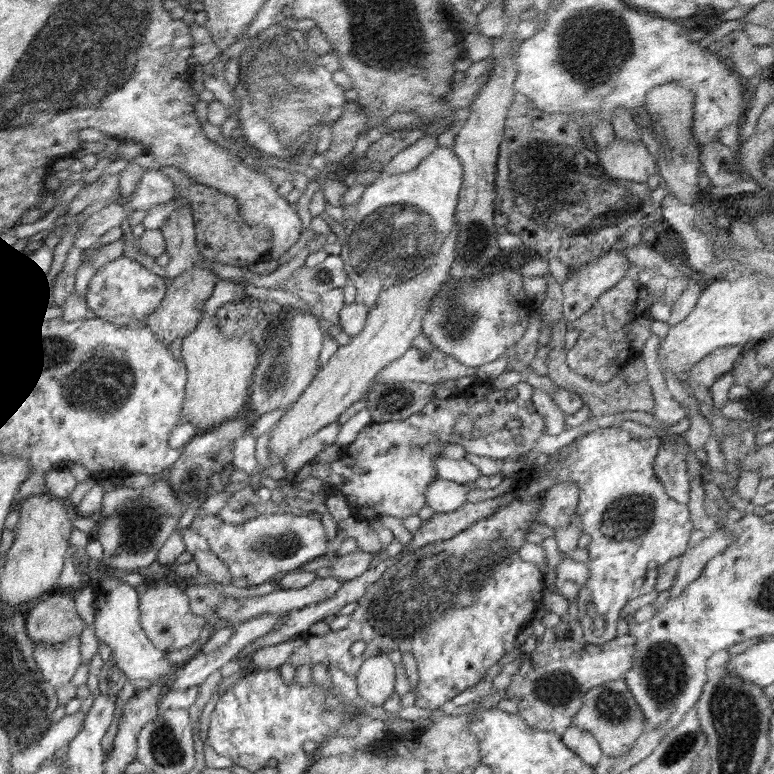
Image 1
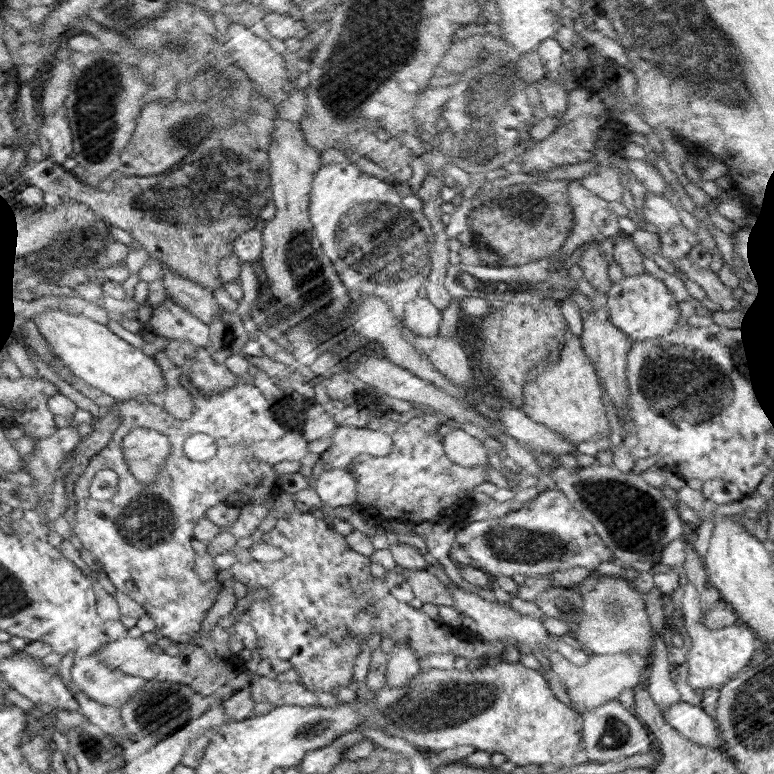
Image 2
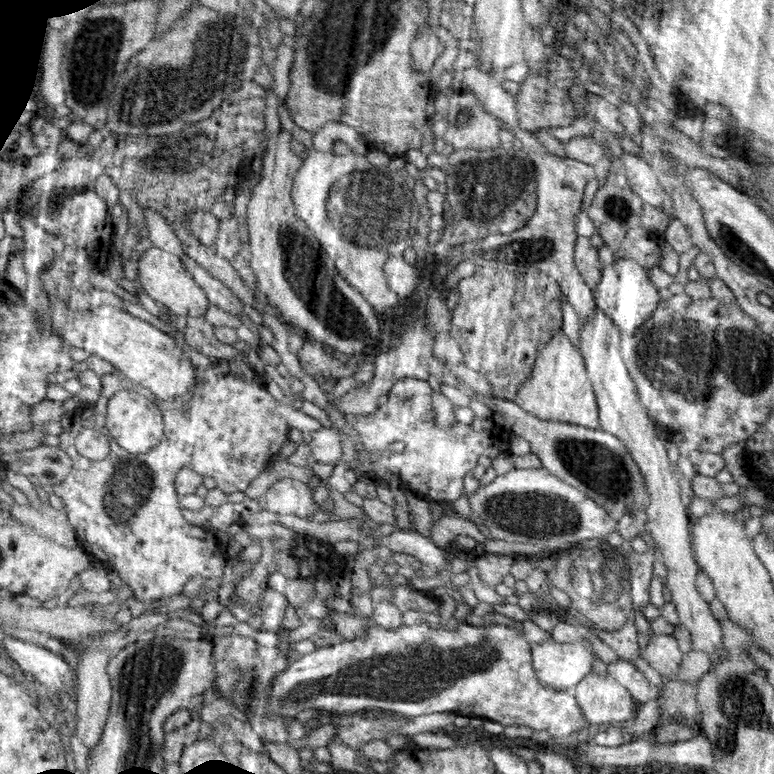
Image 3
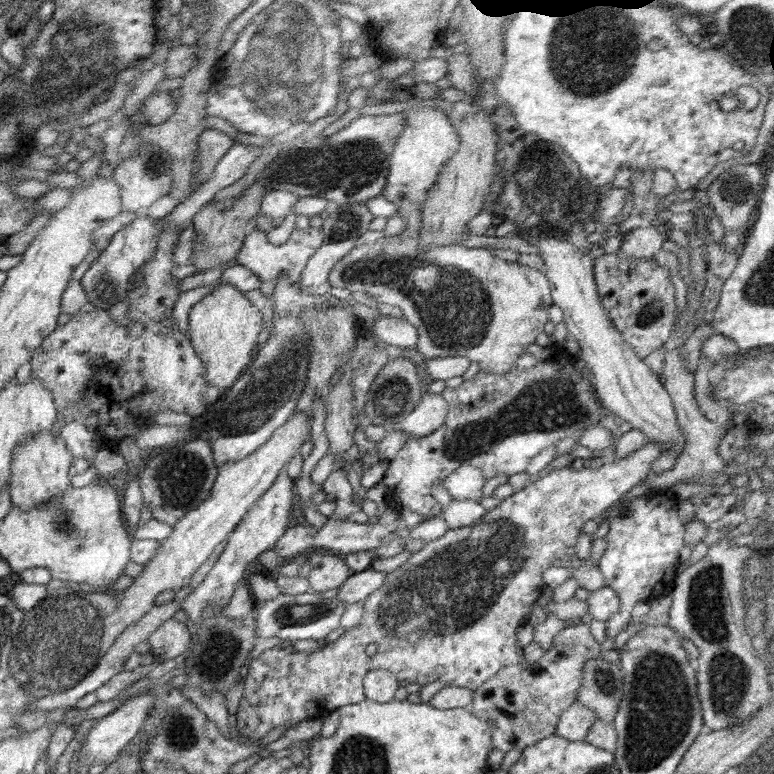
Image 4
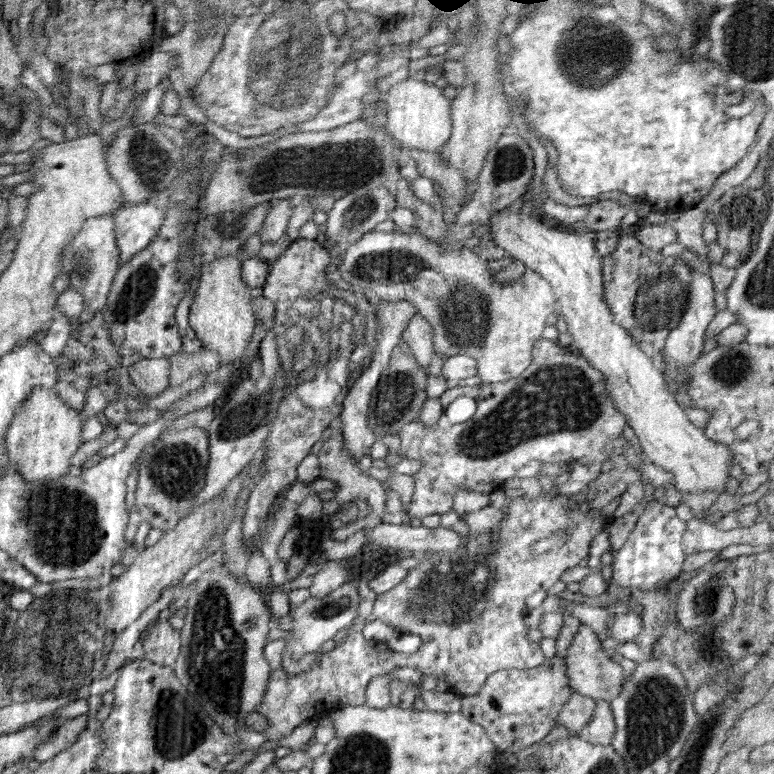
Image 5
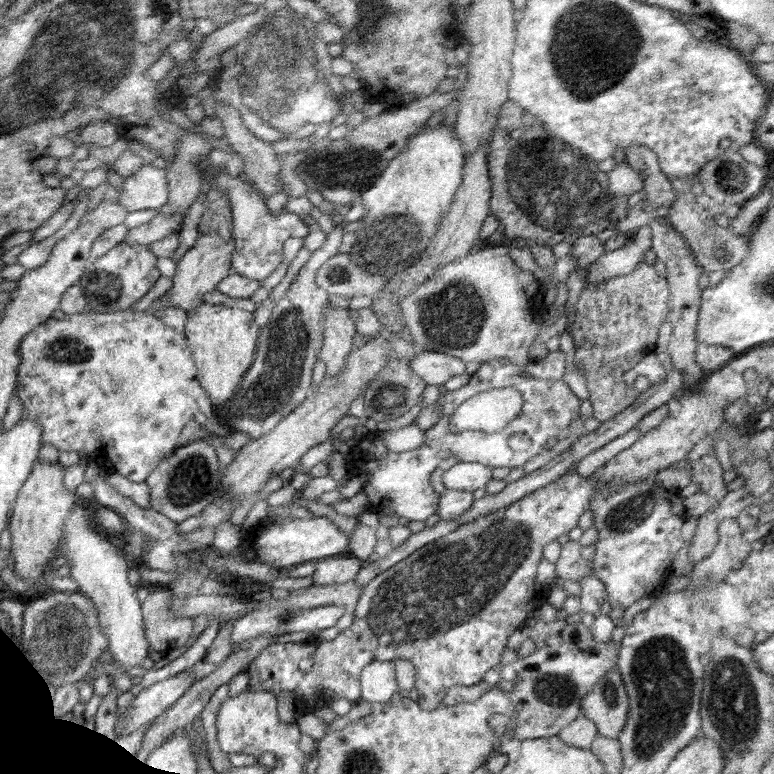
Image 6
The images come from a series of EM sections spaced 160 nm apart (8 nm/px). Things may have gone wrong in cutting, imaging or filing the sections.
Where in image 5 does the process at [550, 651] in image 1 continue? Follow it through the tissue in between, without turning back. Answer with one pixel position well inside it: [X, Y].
[519, 709]

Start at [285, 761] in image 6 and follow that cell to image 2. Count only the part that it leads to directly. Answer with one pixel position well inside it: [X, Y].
[503, 708]

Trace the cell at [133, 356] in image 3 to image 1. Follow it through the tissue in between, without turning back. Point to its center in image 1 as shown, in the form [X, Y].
[730, 313]

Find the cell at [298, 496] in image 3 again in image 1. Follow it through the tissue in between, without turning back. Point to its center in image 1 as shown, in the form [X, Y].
[457, 606]

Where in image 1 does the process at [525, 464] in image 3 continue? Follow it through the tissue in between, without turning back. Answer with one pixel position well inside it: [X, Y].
[384, 473]

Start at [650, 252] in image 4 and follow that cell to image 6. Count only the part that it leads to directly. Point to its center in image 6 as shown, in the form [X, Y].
[615, 263]

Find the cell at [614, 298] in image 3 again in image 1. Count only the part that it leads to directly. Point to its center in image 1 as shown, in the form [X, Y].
[121, 291]

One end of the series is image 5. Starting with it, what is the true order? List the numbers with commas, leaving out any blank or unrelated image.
5, 4, 6, 1, 2, 3

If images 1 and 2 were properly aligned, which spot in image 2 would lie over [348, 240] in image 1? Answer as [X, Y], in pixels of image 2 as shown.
[425, 240]

